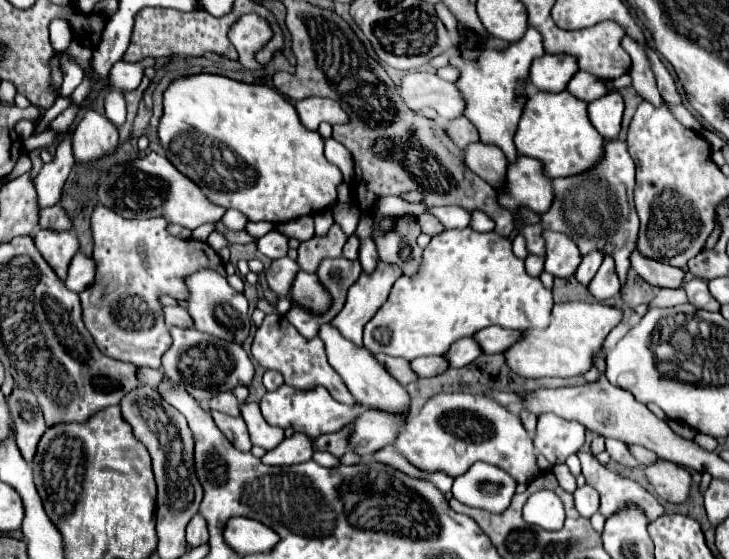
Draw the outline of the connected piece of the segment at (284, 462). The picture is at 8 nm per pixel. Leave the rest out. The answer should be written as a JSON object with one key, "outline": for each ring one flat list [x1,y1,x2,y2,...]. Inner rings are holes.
{"outline":[[296,432,294,436,284,438,280,446,266,452,262,456,262,462,268,466,292,466,292,464,308,462,312,454,314,454,314,448,312,448,310,438,304,436,302,432]]}

